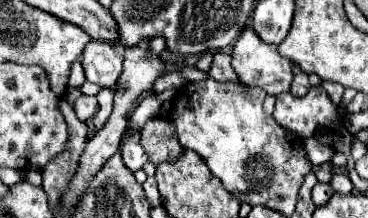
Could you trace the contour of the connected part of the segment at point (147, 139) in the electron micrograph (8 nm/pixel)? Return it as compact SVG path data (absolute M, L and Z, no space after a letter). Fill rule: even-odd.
M154 117L142 127L140 145L150 155L154 165L176 159L178 153L182 153L182 147L176 139L176 127L172 127L172 121L164 117Z

